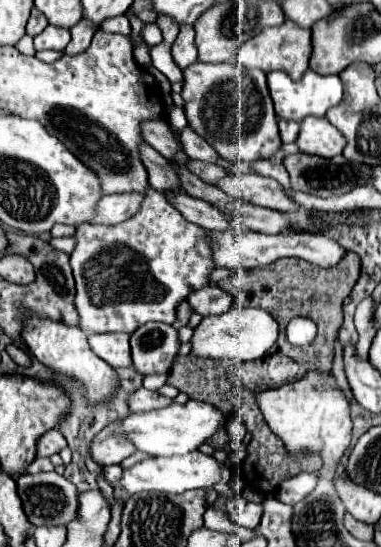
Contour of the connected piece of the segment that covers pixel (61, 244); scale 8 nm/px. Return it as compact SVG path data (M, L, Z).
M62 237L62 239L50 239L48 241L54 249L58 249L58 251L64 251L64 253L70 253L72 249L74 249L74 237Z

